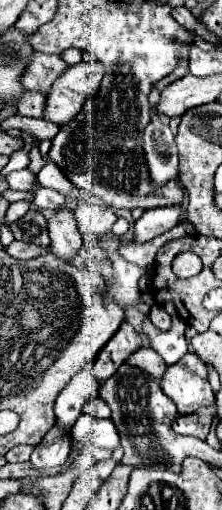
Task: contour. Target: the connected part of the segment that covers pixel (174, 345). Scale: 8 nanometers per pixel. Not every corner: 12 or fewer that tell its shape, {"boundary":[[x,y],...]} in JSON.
{"boundary":[[172,316],[169,332],[157,330],[149,318],[143,334],[167,364],[187,352],[187,324]]}

